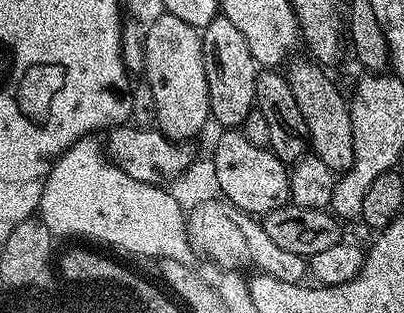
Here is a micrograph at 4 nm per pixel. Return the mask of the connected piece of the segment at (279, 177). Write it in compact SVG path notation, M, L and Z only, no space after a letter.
M225 131L212 150L221 196L243 215L265 215L290 201L290 169L267 147L248 143L241 131Z

